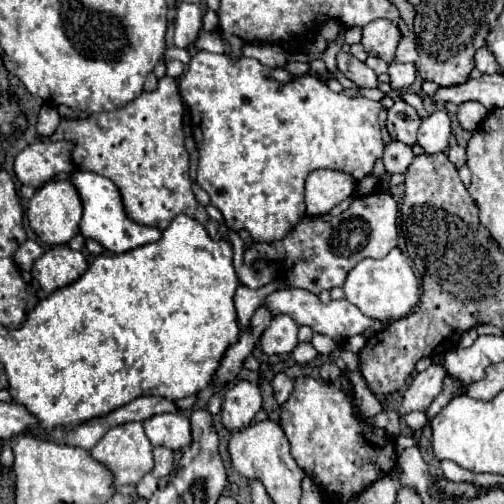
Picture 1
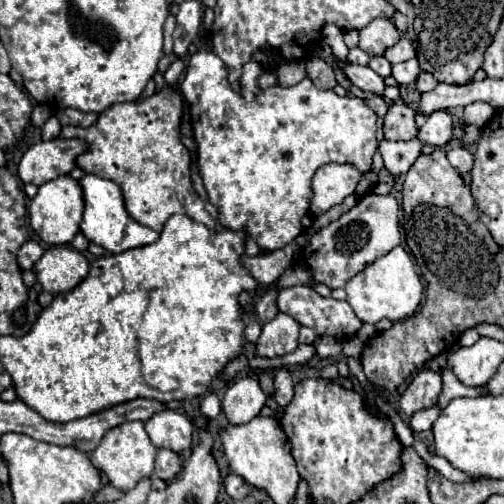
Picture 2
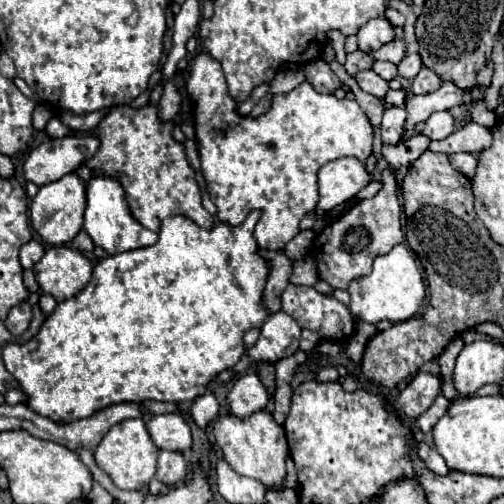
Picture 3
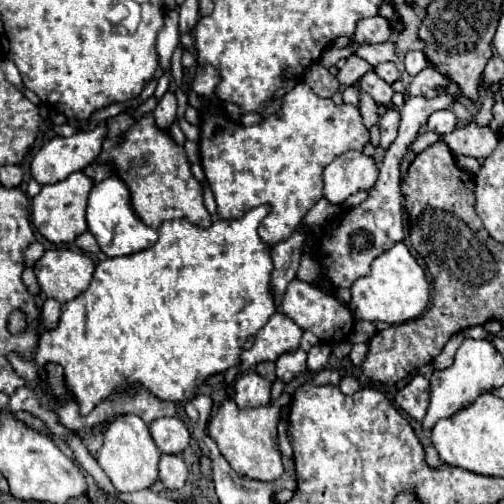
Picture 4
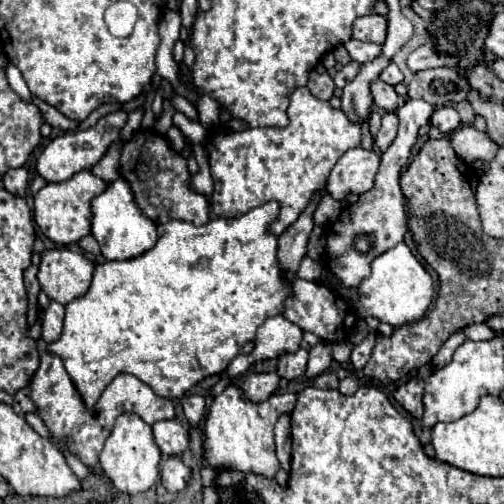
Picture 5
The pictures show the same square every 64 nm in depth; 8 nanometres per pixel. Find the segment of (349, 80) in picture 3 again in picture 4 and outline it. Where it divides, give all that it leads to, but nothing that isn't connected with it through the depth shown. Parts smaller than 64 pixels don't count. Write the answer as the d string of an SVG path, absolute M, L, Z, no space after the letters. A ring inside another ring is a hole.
M360 90L360 112L362 112L362 120L364 120L366 128L374 126L378 122L378 118L380 118L378 104L368 94L364 94L362 90Z

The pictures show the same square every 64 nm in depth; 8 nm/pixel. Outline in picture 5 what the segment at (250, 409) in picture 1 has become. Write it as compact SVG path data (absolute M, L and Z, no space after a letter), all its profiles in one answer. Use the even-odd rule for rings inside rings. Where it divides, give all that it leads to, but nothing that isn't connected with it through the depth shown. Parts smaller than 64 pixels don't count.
M268 372L268 374L250 374L240 386L248 400L264 402L274 394L274 390L278 388L278 382L280 382L280 376L276 372Z

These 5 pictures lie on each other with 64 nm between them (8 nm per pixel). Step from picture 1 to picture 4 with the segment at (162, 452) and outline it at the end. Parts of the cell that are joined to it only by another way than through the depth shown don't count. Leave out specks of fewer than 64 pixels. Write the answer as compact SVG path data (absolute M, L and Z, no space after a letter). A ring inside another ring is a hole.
M162 454L160 458L160 482L168 490L180 490L186 484L188 468L180 454Z

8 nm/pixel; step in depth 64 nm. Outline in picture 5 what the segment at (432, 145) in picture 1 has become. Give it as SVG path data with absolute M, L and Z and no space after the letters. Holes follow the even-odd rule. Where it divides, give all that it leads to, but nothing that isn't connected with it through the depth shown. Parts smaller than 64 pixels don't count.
M442 106L442 108L434 110L430 124L436 126L442 134L452 134L460 126L460 114L452 106Z

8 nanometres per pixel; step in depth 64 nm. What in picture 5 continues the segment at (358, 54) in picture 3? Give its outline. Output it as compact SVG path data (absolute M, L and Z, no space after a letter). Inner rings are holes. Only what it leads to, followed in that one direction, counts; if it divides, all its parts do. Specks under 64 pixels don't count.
M350 62L350 64L346 64L346 66L334 76L334 84L336 84L336 88L344 88L344 86L358 74L358 70L360 70L360 64L358 64L358 62Z

